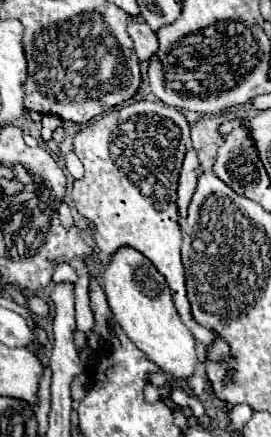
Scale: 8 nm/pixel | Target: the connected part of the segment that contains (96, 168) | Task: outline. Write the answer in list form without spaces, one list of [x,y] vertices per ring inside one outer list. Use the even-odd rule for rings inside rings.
[[[138,100],[130,106],[124,106],[120,110],[108,112],[102,118],[90,122],[74,136],[74,154],[84,164],[84,178],[74,182],[72,188],[72,200],[76,204],[76,210],[86,216],[86,220],[94,226],[94,240],[98,248],[104,254],[114,254],[120,246],[132,246],[140,250],[146,258],[152,260],[152,264],[160,270],[160,274],[166,276],[166,282],[172,290],[172,298],[176,304],[176,310],[182,318],[182,322],[188,326],[188,330],[194,334],[198,344],[208,348],[208,356],[212,360],[224,362],[228,360],[228,344],[222,340],[216,340],[216,334],[202,328],[200,324],[192,322],[188,298],[186,298],[186,286],[184,286],[184,270],[180,262],[180,246],[182,246],[182,232],[176,222],[176,186],[178,186],[178,174],[184,160],[186,144],[190,142],[190,122],[186,116],[162,102],[148,102]]]

